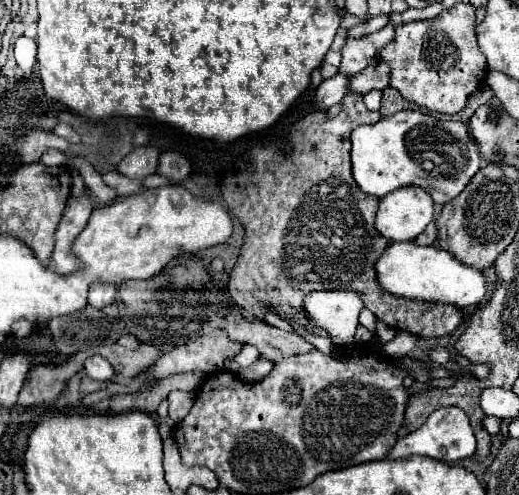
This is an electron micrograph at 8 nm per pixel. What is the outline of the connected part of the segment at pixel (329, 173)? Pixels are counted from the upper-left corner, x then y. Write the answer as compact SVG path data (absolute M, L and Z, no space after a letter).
M345 95L341 101L341 111L333 119L327 119L323 111L313 111L299 119L287 133L285 139L271 141L251 149L223 179L221 195L233 215L245 227L245 243L237 265L231 271L229 291L231 297L245 307L249 313L263 317L265 305L277 307L285 317L297 315L299 307L311 291L317 289L353 289L363 295L365 307L375 313L377 319L399 331L409 331L423 337L443 337L449 335L463 319L461 309L443 303L419 303L417 299L403 299L383 291L375 275L375 263L383 255L385 247L391 245L389 239L375 229L375 213L379 199L359 191L351 175L351 141L349 135L357 125L379 121L379 113L367 111L361 95Z

